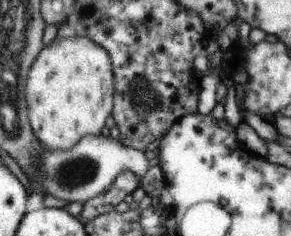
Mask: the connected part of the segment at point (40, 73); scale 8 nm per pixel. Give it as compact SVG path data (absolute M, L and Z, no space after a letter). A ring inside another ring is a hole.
M55 37L50 44L42 45L41 51L37 53L37 57L33 59L33 63L31 63L27 71L24 89L27 119L29 121L31 131L33 131L33 135L37 137L42 147L49 149L49 151L65 151L65 149L73 148L83 136L100 135L99 131L103 129L103 125L105 125L105 119L107 119L107 117L109 117L109 113L112 112L111 95L114 95L114 77L111 77L109 60L109 54L106 52L106 50L87 37Z

